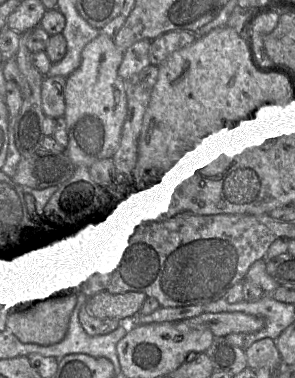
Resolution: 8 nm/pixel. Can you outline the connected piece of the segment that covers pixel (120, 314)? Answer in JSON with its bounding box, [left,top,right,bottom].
[88,291,148,318]

